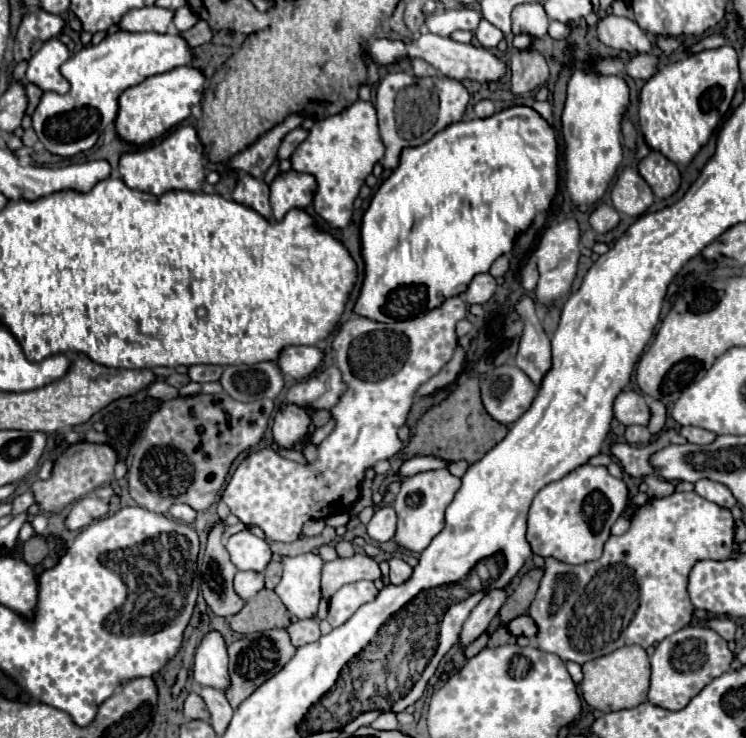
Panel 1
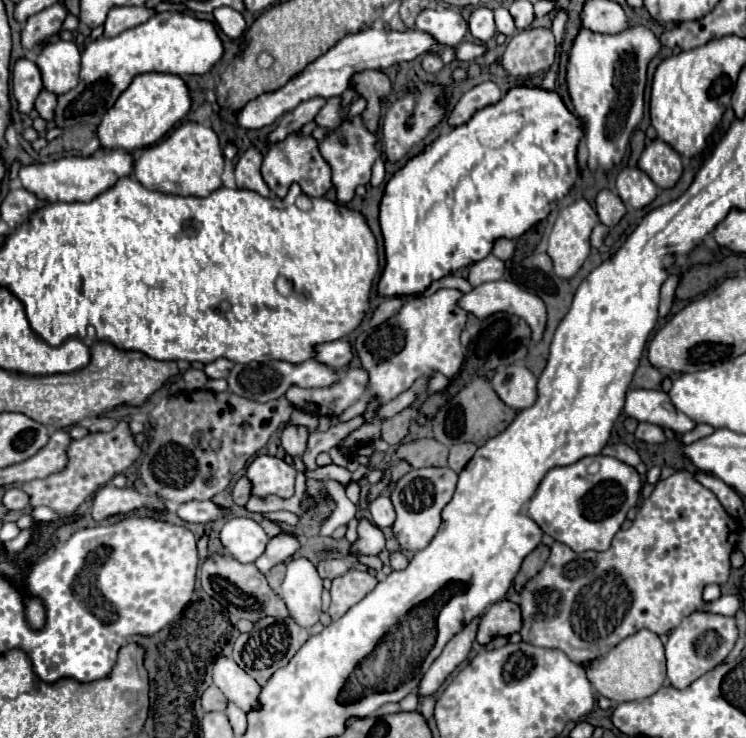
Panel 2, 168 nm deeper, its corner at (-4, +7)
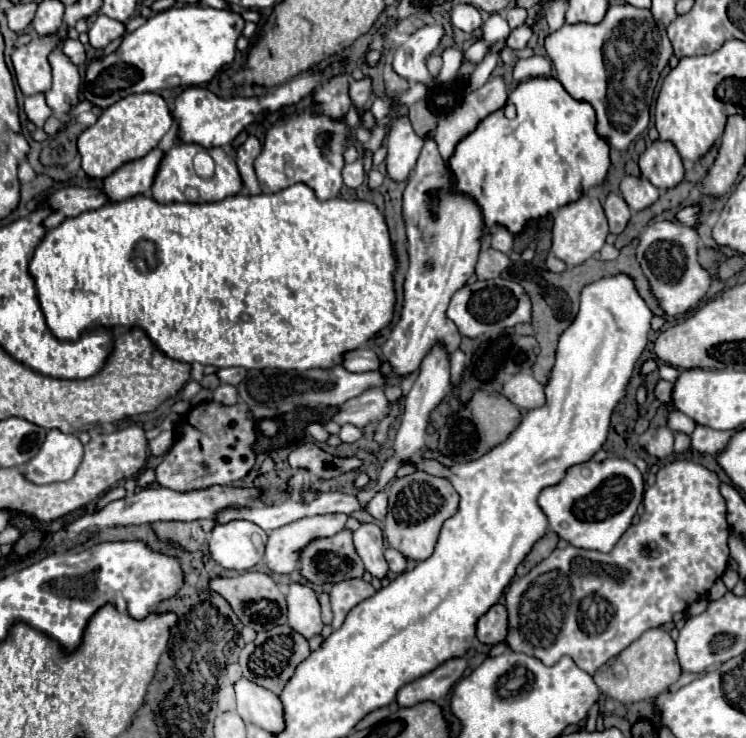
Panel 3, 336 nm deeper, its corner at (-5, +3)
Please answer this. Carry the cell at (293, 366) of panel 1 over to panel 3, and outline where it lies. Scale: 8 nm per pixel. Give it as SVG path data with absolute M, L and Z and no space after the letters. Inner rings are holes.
M351 350L343 358L343 366L349 372L369 372L381 366L381 358L375 350Z

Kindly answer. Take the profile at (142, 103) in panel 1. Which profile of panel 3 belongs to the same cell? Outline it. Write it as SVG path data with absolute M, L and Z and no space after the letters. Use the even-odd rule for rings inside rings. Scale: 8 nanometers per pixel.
M153 92L145 94L131 94L111 108L105 108L99 120L87 128L77 138L77 150L81 154L81 168L89 178L107 178L113 174L121 164L143 158L149 150L153 150L163 134L171 128L173 116L167 102Z

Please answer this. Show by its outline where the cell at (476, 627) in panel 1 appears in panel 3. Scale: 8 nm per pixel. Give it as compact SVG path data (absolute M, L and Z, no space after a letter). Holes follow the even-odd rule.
M455 658L455 660L449 660L445 664L441 664L439 668L435 668L431 674L423 676L423 678L417 678L413 680L411 684L405 684L399 692L397 692L397 704L401 708L407 708L407 706L415 706L423 700L441 700L445 698L451 688L459 682L459 678L463 676L465 672L465 660L463 658Z

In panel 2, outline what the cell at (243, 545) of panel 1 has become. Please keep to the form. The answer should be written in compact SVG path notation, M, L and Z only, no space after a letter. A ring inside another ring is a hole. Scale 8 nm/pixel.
M230 518L220 532L220 540L238 562L254 562L266 550L270 538L258 522L250 518Z

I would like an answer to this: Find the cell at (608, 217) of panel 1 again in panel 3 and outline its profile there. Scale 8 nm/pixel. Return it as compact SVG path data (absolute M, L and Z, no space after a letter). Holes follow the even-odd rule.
M609 194L603 208L605 208L607 220L609 220L611 234L621 234L631 218L631 208L627 206L627 202L619 194Z

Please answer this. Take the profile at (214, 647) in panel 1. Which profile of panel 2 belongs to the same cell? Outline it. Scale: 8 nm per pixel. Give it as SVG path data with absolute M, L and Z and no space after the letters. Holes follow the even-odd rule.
M222 654L216 656L216 660L212 662L212 680L224 692L224 696L244 712L258 708L256 698L260 686L232 658L226 658Z

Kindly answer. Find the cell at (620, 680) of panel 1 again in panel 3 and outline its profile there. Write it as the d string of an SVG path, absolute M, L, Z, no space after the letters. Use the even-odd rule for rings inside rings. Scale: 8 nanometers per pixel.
M651 628L639 640L635 640L629 648L625 648L619 656L609 660L609 664L599 668L593 678L595 678L595 684L607 696L623 704L629 704L629 702L655 698L657 694L665 692L671 684L675 684L681 674L683 670L675 652L675 640L669 636L669 632Z

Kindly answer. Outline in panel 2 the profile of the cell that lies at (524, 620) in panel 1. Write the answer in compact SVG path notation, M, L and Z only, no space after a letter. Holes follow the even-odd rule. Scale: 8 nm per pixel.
M502 600L492 604L480 618L480 626L478 626L478 644L488 644L492 638L500 636L510 636L514 632L520 632L522 628L522 612L520 606L510 602L510 600Z

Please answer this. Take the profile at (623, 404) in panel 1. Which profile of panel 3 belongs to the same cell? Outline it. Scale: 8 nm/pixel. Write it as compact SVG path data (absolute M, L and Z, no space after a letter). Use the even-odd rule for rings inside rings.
M671 412L669 416L669 424L667 424L673 432L685 432L685 434L691 434L695 430L695 420L691 420L689 416L685 416L683 412Z

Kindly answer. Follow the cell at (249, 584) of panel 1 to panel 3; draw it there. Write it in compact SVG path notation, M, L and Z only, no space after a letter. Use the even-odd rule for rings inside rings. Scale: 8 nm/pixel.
M323 514L323 516L309 516L287 526L281 526L271 532L265 550L265 564L271 572L289 574L299 564L299 552L307 546L313 538L333 536L343 530L347 522L347 514Z

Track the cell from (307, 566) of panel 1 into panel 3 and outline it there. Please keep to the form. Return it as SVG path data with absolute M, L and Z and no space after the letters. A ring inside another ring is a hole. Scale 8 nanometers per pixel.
M291 584L287 592L287 604L289 604L289 626L311 640L313 636L321 634L323 622L321 622L321 608L317 594L305 586L305 584Z

